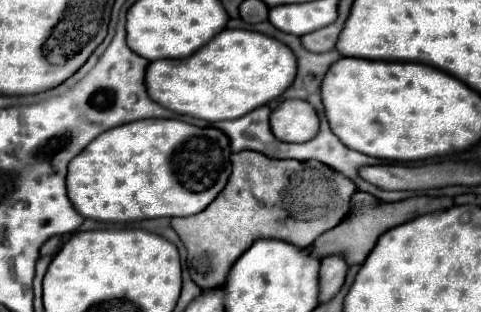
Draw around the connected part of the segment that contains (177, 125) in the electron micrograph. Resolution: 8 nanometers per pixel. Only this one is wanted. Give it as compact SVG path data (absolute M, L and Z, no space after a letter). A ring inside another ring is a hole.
M141 119L101 133L71 163L67 197L85 219L105 223L135 223L159 217L189 217L203 211L225 187L231 175L229 139L213 127L195 127L179 119Z

